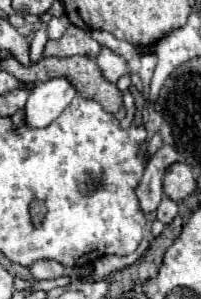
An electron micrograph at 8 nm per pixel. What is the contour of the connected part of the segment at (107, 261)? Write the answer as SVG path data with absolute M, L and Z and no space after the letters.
M143 239L141 245L137 247L137 251L131 255L103 255L101 261L95 263L95 271L87 279L109 279L115 271L121 271L123 267L135 263L145 253L147 247L149 247L149 241Z

